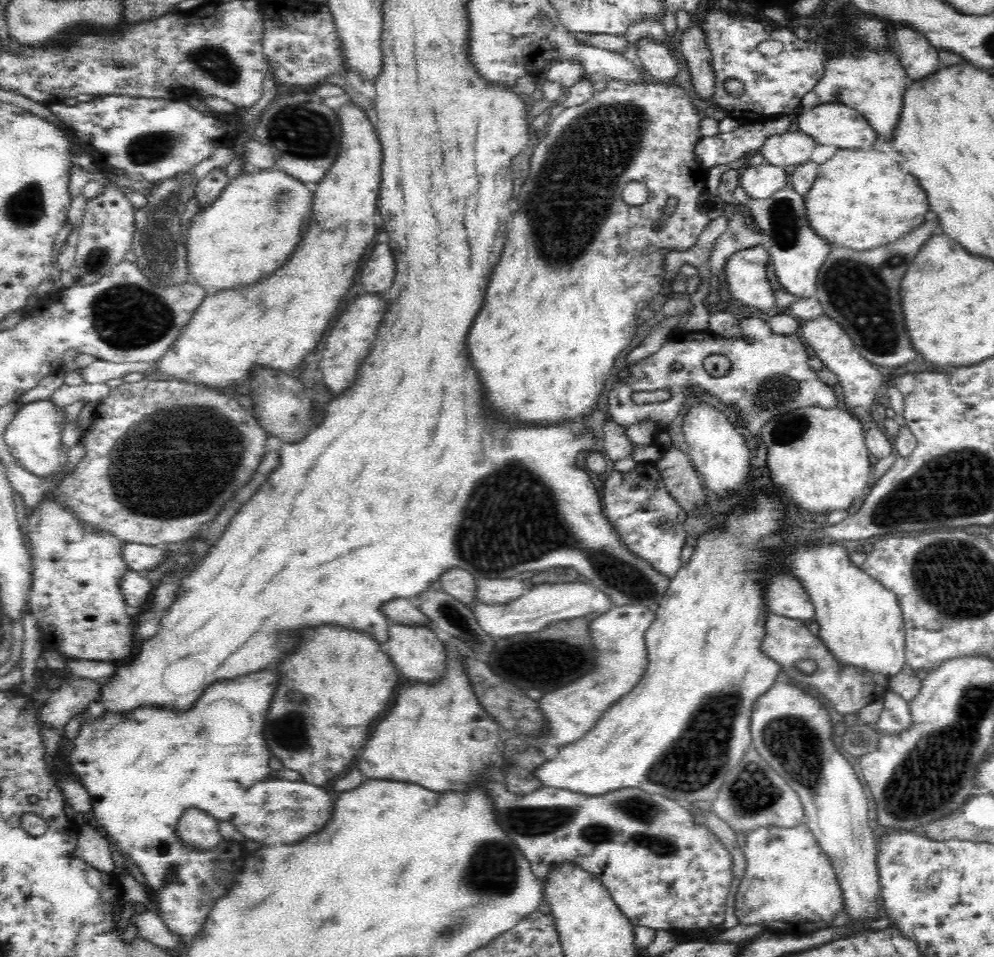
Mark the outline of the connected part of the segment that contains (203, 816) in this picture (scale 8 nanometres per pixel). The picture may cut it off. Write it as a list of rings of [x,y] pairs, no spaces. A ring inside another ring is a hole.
[[[188,808],[177,822],[176,835],[182,845],[188,845],[188,849],[210,851],[223,840],[221,829],[222,822],[211,814],[197,808]]]

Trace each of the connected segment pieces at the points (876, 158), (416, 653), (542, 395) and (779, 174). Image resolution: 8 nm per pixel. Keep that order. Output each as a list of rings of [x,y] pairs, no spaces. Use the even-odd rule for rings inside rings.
[[[838,149],[823,164],[812,188],[804,196],[804,207],[810,227],[834,246],[854,250],[870,250],[902,238],[926,220],[928,198],[918,180],[900,170],[900,166],[884,152]],[[852,208],[852,210],[832,210]]]
[[[396,623],[389,628],[386,652],[394,663],[400,680],[420,683],[437,683],[445,673],[448,664],[444,640],[435,628]]]
[[[605,79],[606,87],[603,90],[595,90],[591,98],[580,105],[565,108],[552,120],[550,120],[544,132],[536,137],[542,138],[542,142],[533,144],[534,151],[530,159],[530,178],[524,182],[522,192],[518,196],[520,210],[510,220],[509,228],[514,238],[506,240],[504,252],[500,262],[496,264],[492,278],[488,282],[488,292],[482,310],[476,316],[476,322],[470,328],[468,334],[468,350],[472,364],[476,366],[480,380],[484,382],[488,390],[486,407],[491,408],[495,418],[503,418],[510,423],[536,423],[540,425],[553,425],[568,420],[582,421],[592,412],[598,396],[605,384],[610,382],[611,370],[614,361],[620,353],[630,346],[632,338],[638,335],[637,328],[641,323],[640,312],[648,306],[656,294],[661,294],[662,274],[661,266],[664,256],[672,251],[690,250],[698,244],[702,232],[708,224],[710,217],[700,213],[698,206],[703,199],[707,199],[706,176],[708,170],[696,160],[696,142],[700,140],[700,122],[698,110],[694,101],[688,95],[687,89],[680,84],[672,84],[672,81],[648,80],[647,83],[628,83],[620,79]],[[588,142],[598,142],[598,148],[592,148]],[[628,182],[643,182],[649,190],[648,200],[642,206],[630,206],[623,201],[622,190]],[[668,198],[677,198],[674,213],[668,217],[662,226],[654,226],[666,208]]]
[[[767,162],[752,167],[746,165],[740,174],[739,186],[752,199],[763,199],[790,185],[790,171]]]

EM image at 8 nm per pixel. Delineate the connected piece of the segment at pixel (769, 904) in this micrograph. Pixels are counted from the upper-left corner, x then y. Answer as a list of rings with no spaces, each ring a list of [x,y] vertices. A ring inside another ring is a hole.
[[[806,823],[791,828],[774,825],[756,828],[747,833],[742,855],[741,861],[746,861],[748,866],[736,892],[735,915],[738,924],[761,924],[768,933],[806,936],[831,926],[836,914],[845,908],[840,883],[831,861]]]

